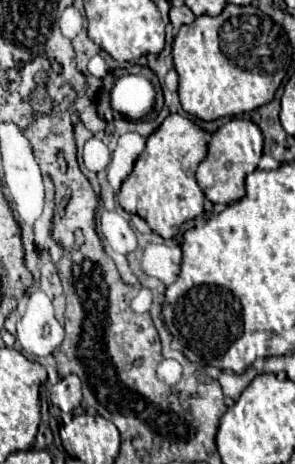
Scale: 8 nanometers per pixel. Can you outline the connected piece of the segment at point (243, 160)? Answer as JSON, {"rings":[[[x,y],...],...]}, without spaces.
{"rings":[[[231,118],[220,130],[212,133],[208,156],[200,162],[196,170],[196,180],[204,196],[214,204],[240,200],[244,196],[244,178],[246,174],[256,170],[262,156],[263,144],[263,134],[258,125],[246,119]]]}

